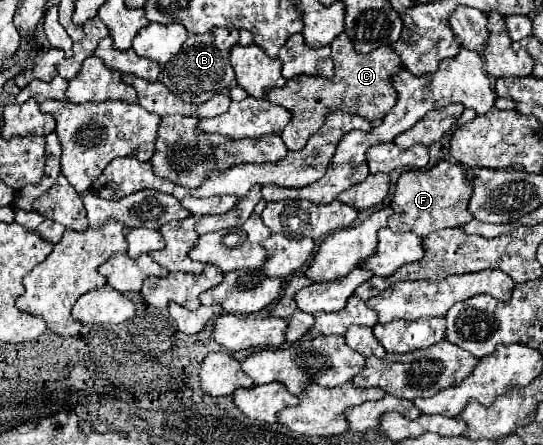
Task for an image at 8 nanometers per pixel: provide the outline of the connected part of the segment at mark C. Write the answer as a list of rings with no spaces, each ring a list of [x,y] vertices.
[[[341,33],[331,43],[333,49],[333,61],[335,61],[335,75],[333,79],[325,77],[313,77],[313,75],[297,75],[287,81],[281,89],[271,89],[267,93],[267,99],[275,105],[281,105],[291,111],[293,119],[281,133],[283,141],[287,143],[289,151],[299,151],[305,147],[307,139],[319,131],[319,127],[325,123],[327,115],[333,111],[345,111],[351,115],[365,117],[369,121],[385,117],[395,101],[397,91],[393,87],[393,75],[403,71],[401,59],[395,51],[391,51],[389,45],[381,45],[379,49],[371,51],[369,55],[361,55],[355,51],[351,39]]]

